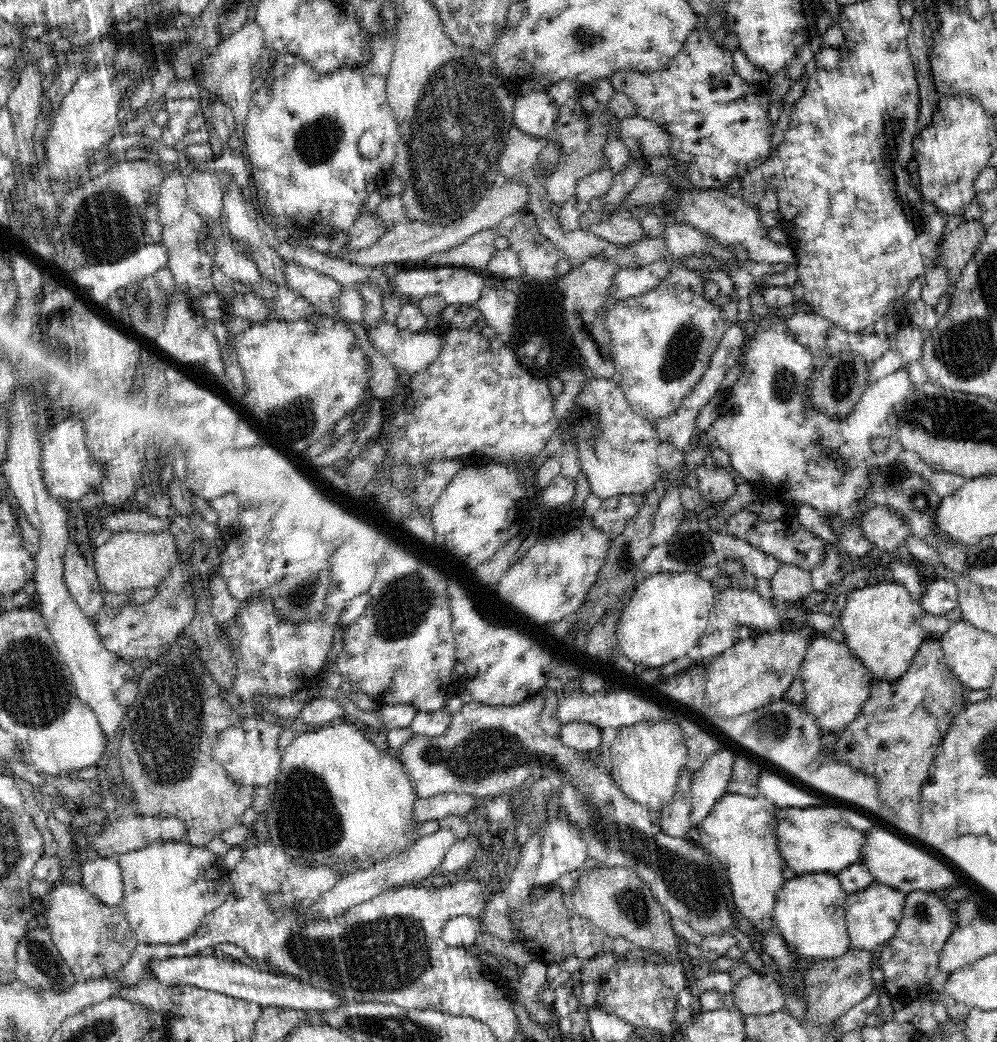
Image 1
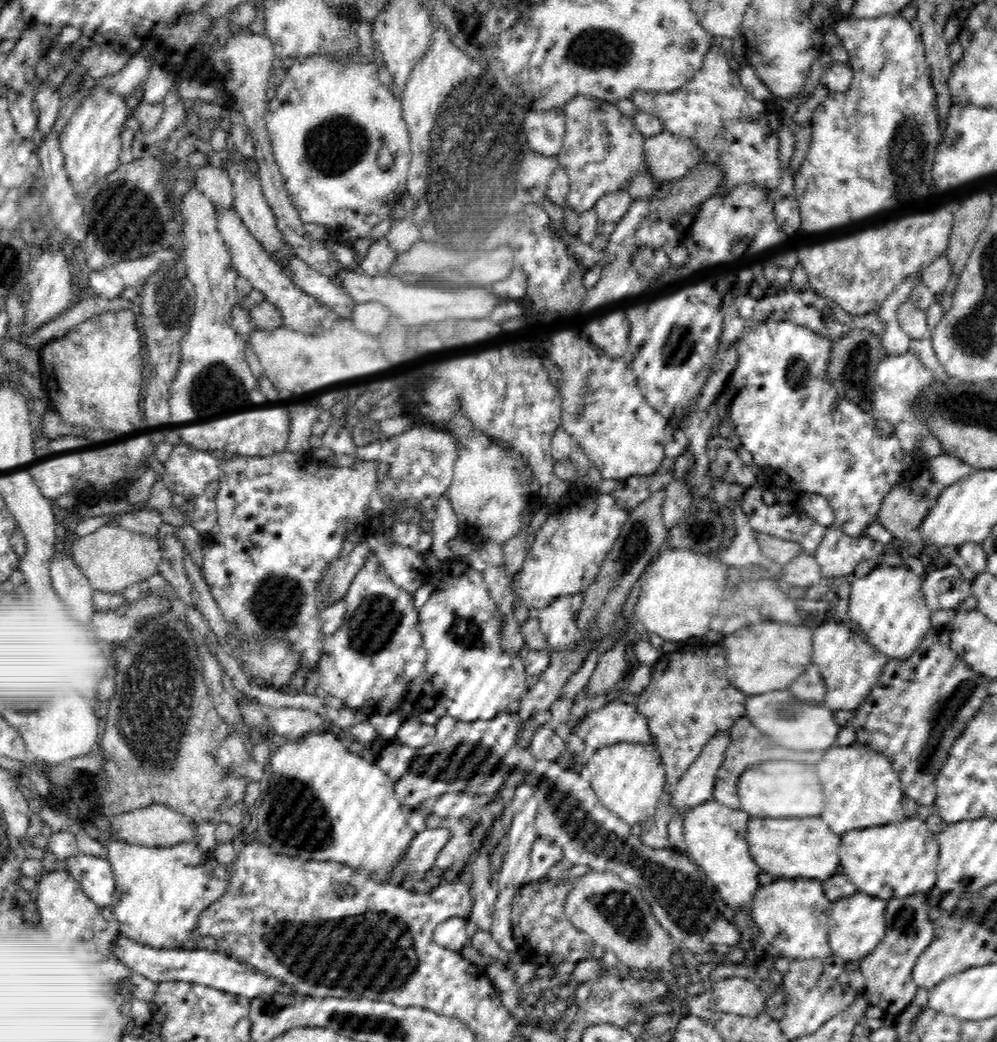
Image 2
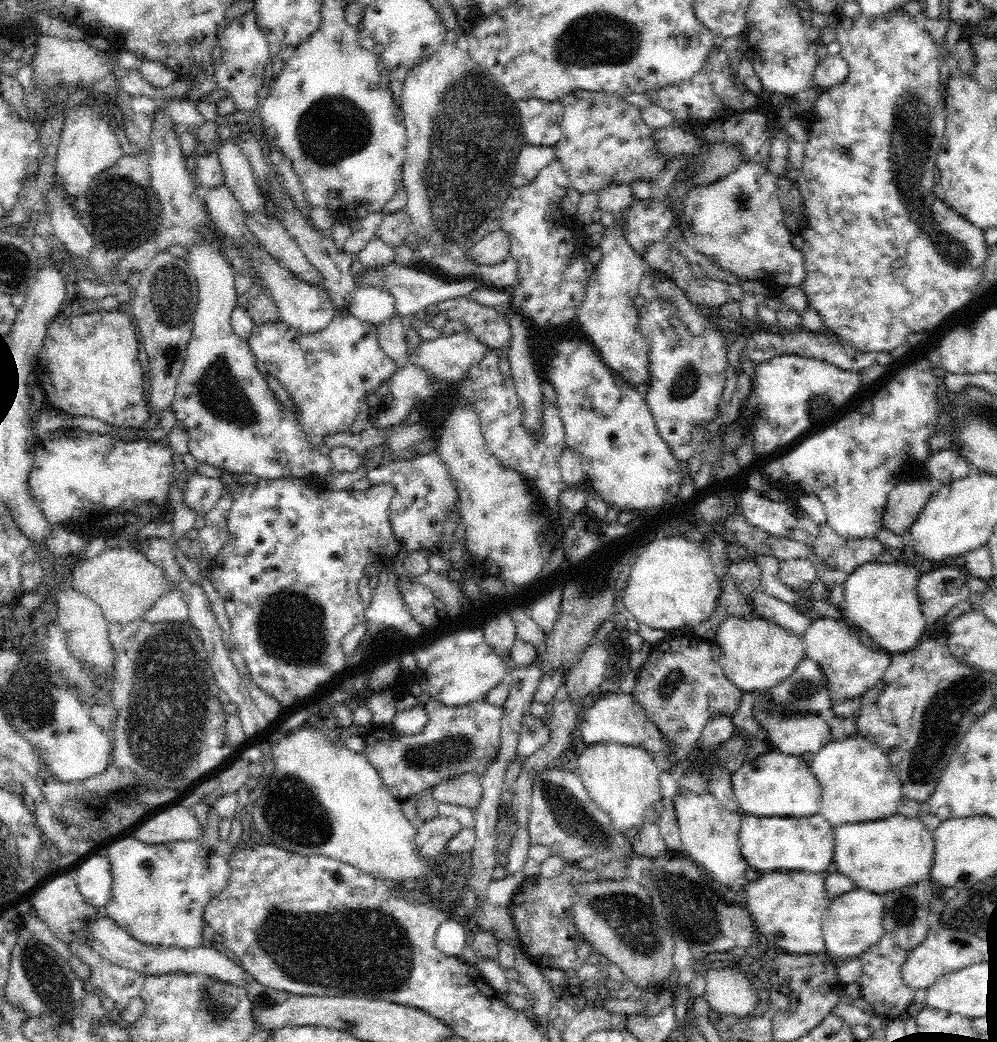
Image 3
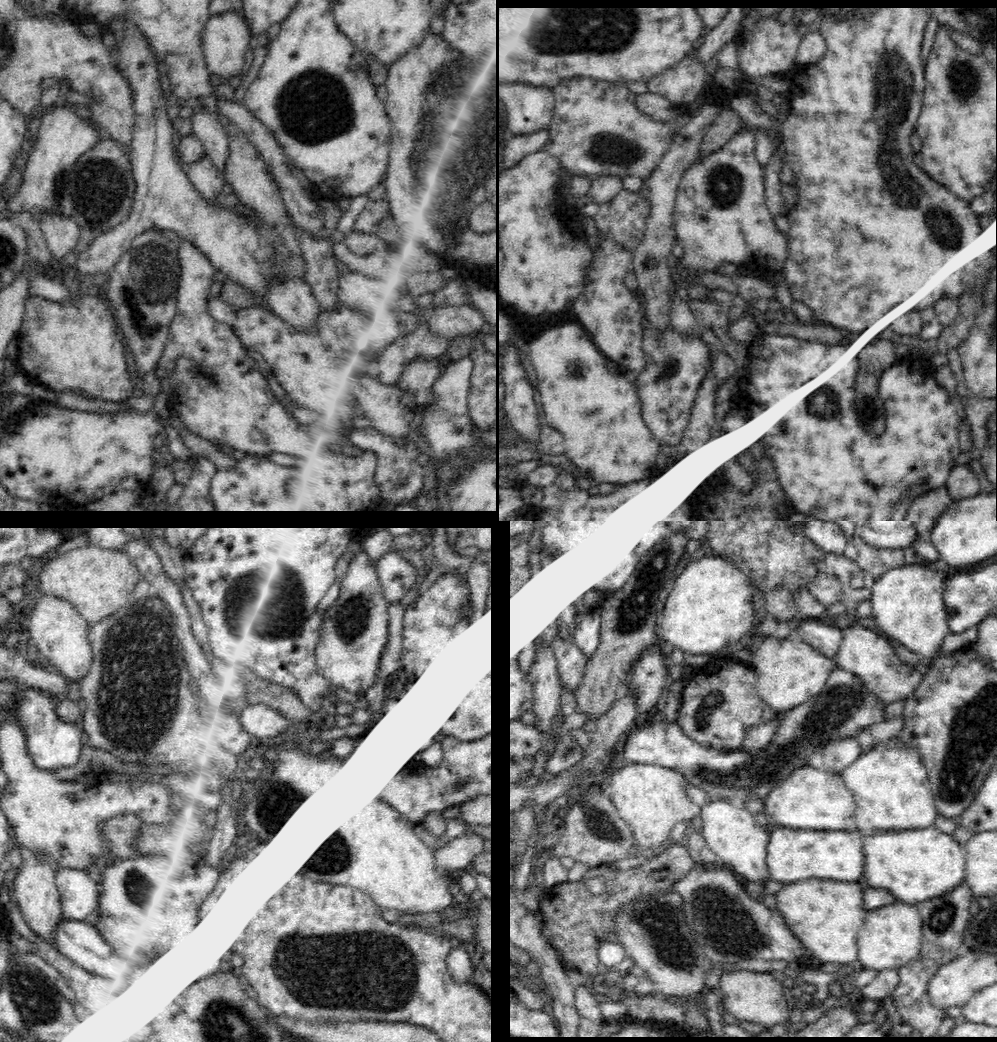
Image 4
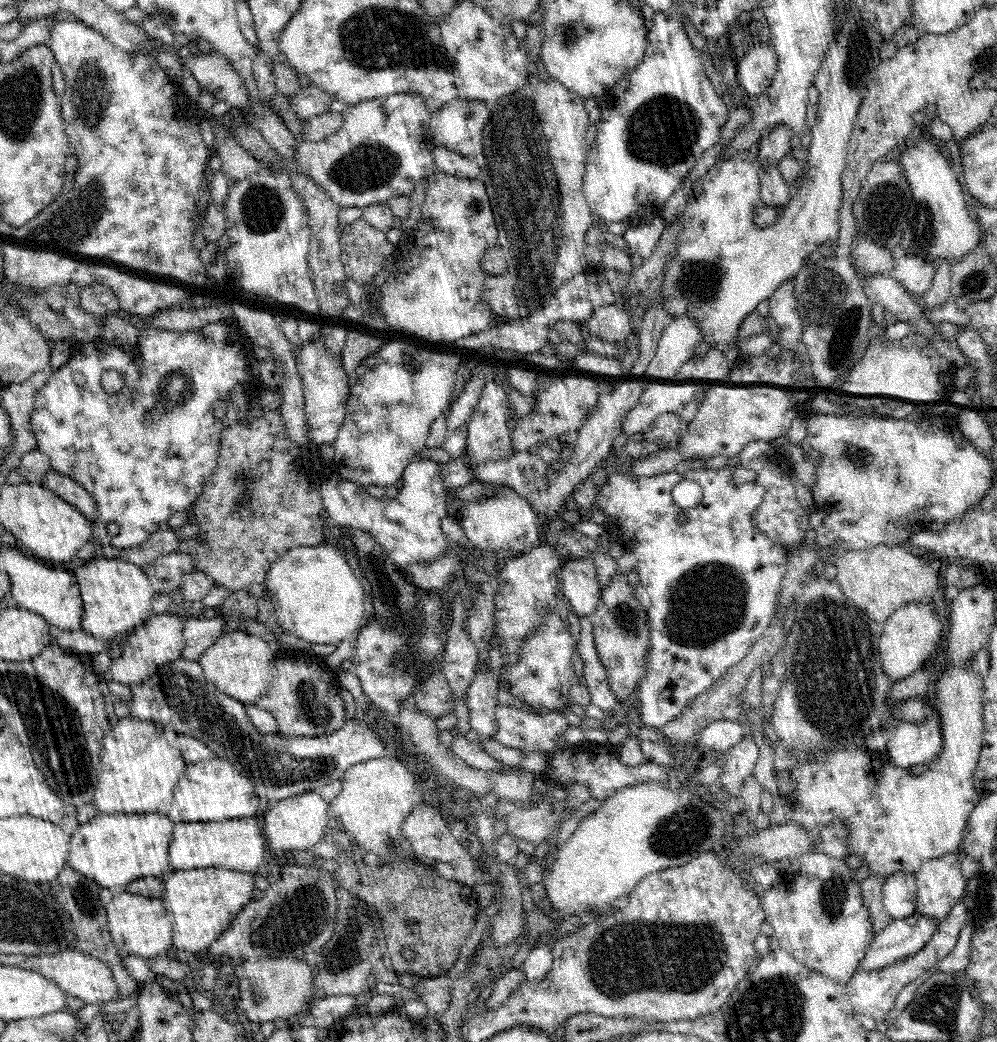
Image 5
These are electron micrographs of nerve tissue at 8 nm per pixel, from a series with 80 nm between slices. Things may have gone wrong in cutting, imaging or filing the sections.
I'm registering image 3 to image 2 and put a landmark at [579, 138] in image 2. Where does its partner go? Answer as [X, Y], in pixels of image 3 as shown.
[577, 126]

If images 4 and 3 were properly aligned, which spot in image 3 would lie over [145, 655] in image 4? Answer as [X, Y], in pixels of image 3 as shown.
[175, 667]

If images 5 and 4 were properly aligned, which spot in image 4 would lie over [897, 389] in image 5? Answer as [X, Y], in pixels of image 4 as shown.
[77, 359]

